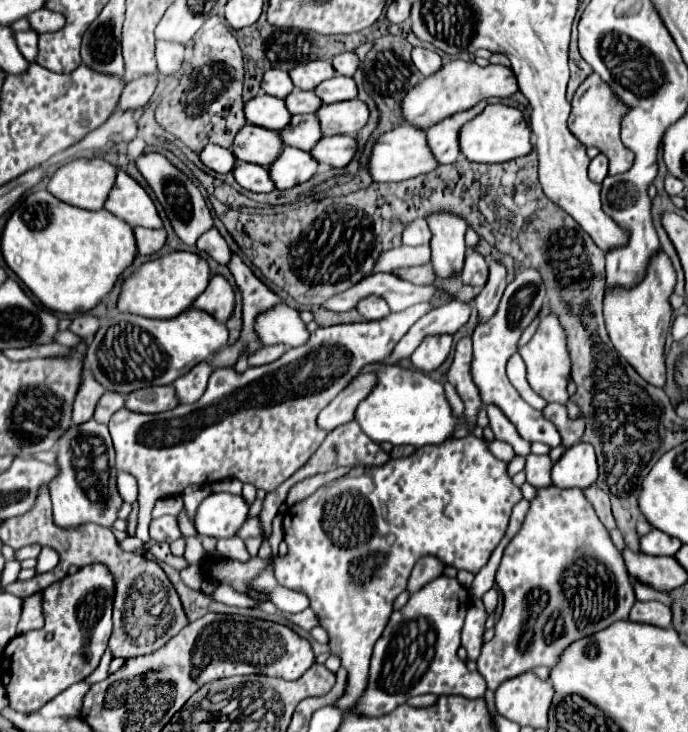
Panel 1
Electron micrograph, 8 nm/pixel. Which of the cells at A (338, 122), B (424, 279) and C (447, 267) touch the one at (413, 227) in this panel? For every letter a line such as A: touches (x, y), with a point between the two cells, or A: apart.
A: apart
B: apart
C: touches (428, 230)

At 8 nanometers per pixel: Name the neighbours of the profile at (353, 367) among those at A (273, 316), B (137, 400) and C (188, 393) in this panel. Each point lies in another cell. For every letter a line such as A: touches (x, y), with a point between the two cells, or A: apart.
A: touches (302, 344)
B: touches (150, 413)
C: touches (202, 394)

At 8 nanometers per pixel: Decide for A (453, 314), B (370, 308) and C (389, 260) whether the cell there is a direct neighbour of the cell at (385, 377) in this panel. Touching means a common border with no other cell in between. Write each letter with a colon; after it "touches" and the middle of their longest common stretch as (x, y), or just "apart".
A: touches (390, 364)
B: apart
C: apart

